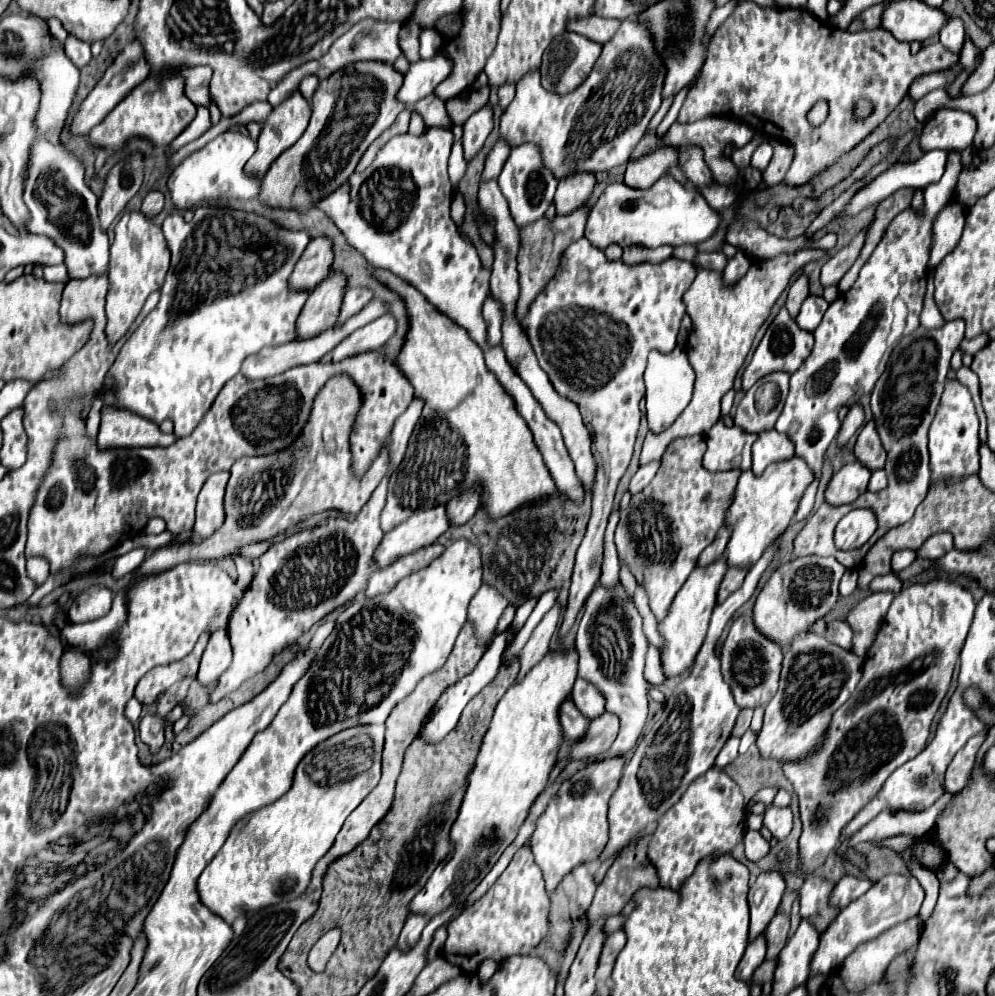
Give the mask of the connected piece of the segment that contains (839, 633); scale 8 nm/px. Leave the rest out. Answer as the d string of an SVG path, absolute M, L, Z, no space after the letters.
M830 621L828 629L826 629L826 639L842 649L850 649L852 643L852 629L846 621Z

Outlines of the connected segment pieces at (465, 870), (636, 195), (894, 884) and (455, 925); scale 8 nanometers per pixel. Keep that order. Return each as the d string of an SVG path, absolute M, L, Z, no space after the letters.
M568 649L566 653L548 651L542 661L528 671L522 679L518 679L498 701L492 723L486 731L484 743L480 747L476 767L468 777L468 789L458 813L458 819L452 825L450 831L450 843L452 851L456 851L448 861L440 863L434 873L430 875L424 889L412 899L410 911L412 913L424 913L424 915L436 915L444 909L448 909L454 901L460 901L462 897L468 897L474 887L486 877L486 873L492 869L492 865L500 859L504 849L514 841L520 825L528 817L528 811L536 797L544 791L548 785L550 771L556 765L556 755L560 751L560 745L564 741L562 725L560 725L560 705L570 695L572 685L578 675L578 653L576 649Z
M662 175L654 187L644 191L618 183L608 185L588 215L586 239L598 249L606 249L612 243L620 247L640 245L650 249L660 245L698 245L714 235L718 223L720 215L710 209L698 191L686 189L670 175Z
M886 875L882 877L866 895L852 901L836 921L828 927L828 931L820 939L820 947L812 959L812 973L810 975L828 975L834 967L838 967L860 943L866 943L886 929L918 915L920 905L924 901L924 889L912 875Z
M526 843L486 895L450 923L442 957L460 967L462 973L476 973L486 959L500 965L506 957L528 955L548 935L548 911L550 899L544 891L542 871L534 863L530 843Z

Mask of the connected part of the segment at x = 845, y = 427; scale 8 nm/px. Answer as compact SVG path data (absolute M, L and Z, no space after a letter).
M854 405L848 411L846 419L842 421L842 427L840 427L840 433L838 433L838 443L844 445L862 427L862 421L864 421L864 411L862 411L860 405Z

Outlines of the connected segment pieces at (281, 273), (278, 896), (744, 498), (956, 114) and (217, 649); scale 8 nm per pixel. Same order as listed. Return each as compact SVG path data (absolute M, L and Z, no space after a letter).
M200 205L188 223L178 213L168 215L162 231L172 251L172 265L160 291L160 303L122 345L120 355L108 371L108 383L116 381L116 401L124 409L144 415L154 423L172 419L174 433L186 437L212 407L224 383L240 371L246 357L258 353L262 347L296 339L296 319L310 291L290 289L288 277L310 243L310 235L286 229L256 213L220 205Z
M356 725L308 751L296 767L290 791L232 827L226 843L198 879L202 903L226 923L234 923L244 911L300 897L310 883L314 865L328 853L346 817L376 787L384 729L384 725Z
M798 457L766 467L760 477L756 477L752 471L744 471L740 475L734 501L726 513L726 525L732 527L732 537L726 547L728 567L750 567L762 557L766 547L770 547L772 541L776 541L788 529L800 499L812 481L814 471L804 459Z
M942 109L938 111L920 133L922 151L962 151L972 145L976 133L976 121L966 111Z
M216 631L210 637L208 647L206 647L204 655L202 655L196 679L202 685L208 685L208 683L220 679L220 675L228 669L230 661L232 661L232 649L230 649L228 635L224 631Z

